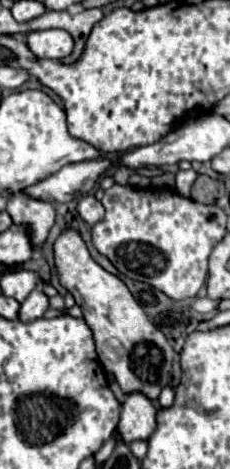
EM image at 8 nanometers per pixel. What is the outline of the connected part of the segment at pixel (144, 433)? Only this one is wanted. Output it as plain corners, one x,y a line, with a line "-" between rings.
129,392
127,400
121,404
121,440
127,444
133,440
147,440
149,434
155,430
155,414
157,410
145,394

